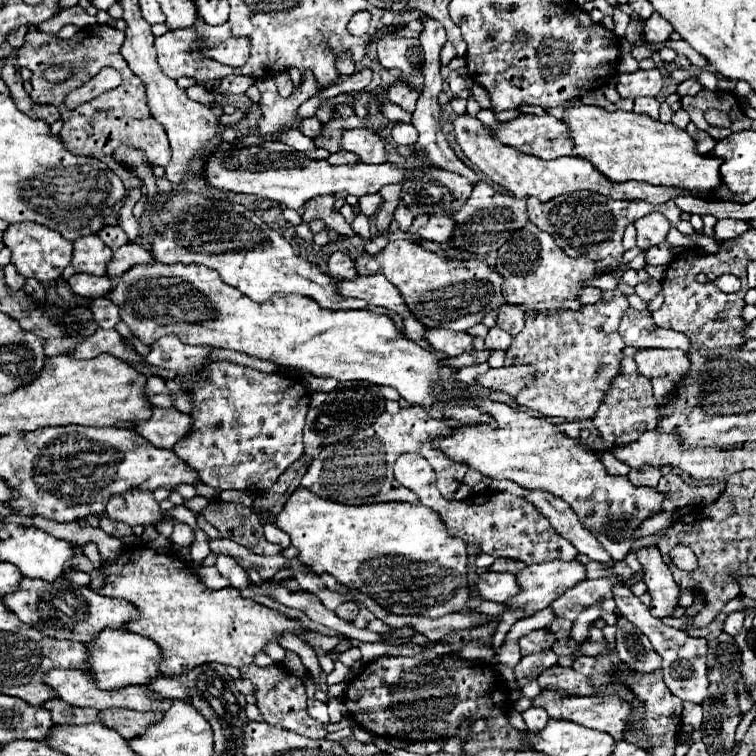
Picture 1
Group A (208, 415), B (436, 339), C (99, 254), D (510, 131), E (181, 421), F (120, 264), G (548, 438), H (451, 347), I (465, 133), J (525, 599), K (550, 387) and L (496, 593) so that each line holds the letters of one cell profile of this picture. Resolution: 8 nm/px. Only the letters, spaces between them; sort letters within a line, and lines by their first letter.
A
B H
C
D
E
F
G
I
J
K
L

